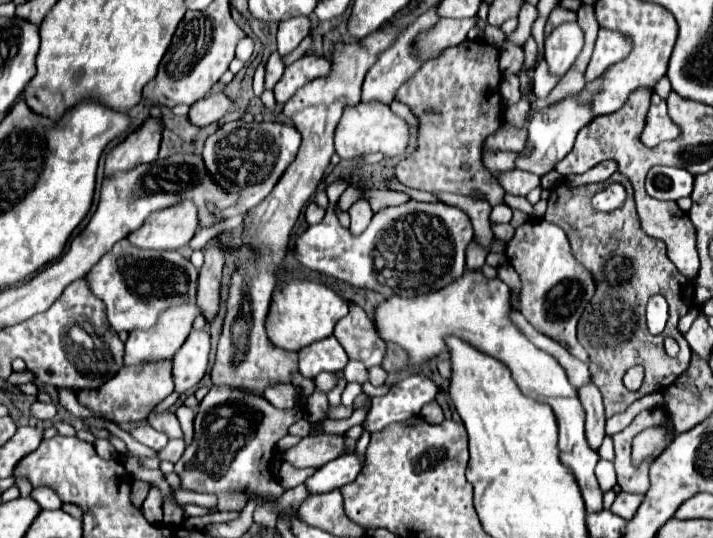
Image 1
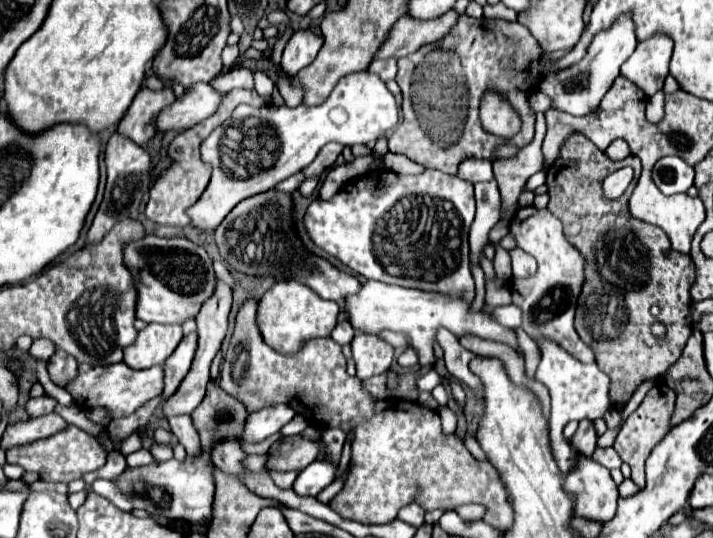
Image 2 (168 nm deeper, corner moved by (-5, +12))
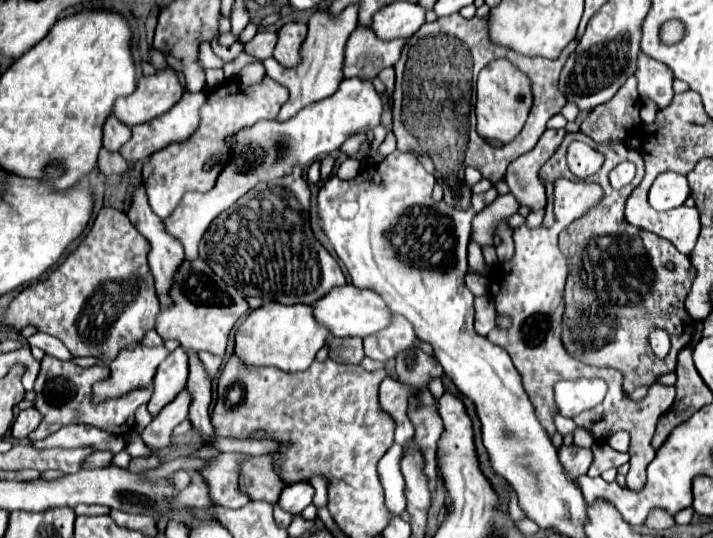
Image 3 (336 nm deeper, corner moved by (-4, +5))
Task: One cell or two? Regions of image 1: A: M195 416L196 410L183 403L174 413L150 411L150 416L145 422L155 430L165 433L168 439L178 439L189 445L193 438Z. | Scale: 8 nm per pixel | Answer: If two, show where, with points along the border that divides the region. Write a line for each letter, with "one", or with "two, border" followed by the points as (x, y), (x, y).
A: two, border (174, 413), (183, 432), (184, 440)

